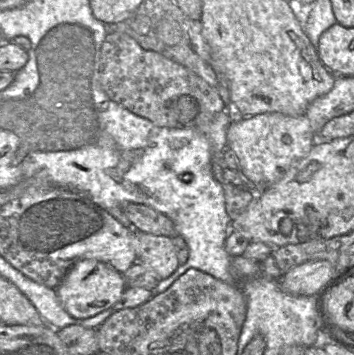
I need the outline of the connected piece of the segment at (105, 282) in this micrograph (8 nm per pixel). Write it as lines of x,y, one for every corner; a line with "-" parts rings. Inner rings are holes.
84,259
69,270
56,288
56,292
63,308
72,317
85,319
112,308
126,287
123,274
113,267
95,259

